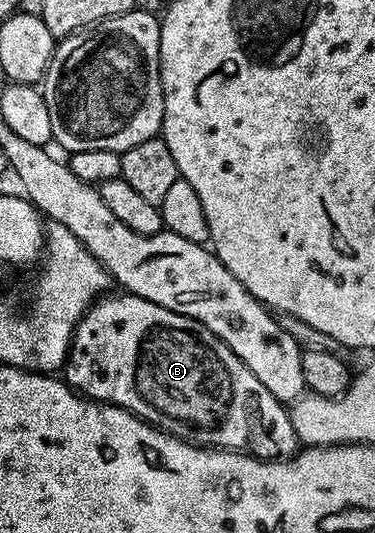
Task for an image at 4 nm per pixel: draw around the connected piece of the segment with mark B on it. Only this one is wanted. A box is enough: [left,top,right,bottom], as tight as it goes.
[64,295,300,459]

